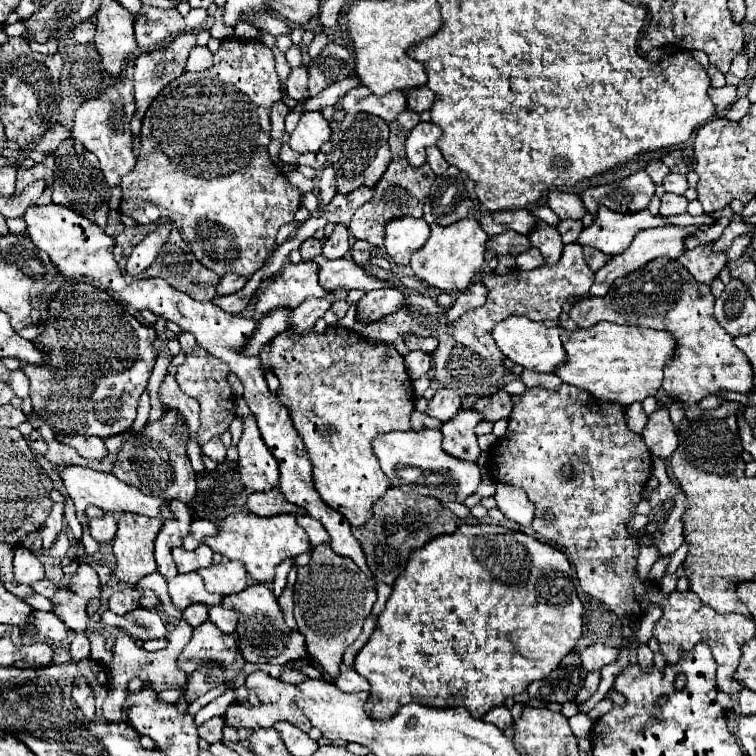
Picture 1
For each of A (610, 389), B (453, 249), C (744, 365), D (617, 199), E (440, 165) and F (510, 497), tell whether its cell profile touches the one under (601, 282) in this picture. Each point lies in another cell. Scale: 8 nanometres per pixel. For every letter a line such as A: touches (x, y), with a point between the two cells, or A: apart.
A: apart
B: apart
C: touches (631, 272)
D: apart
E: apart
F: apart

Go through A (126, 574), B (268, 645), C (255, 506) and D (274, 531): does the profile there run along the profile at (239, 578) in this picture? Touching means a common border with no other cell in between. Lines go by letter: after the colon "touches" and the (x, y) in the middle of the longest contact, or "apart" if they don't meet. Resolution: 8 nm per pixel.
A: apart
B: touches (236, 592)
C: apart
D: touches (241, 562)

